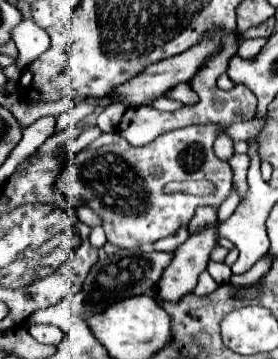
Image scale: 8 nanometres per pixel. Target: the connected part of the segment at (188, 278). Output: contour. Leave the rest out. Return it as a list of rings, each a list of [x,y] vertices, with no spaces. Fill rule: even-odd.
[[[215,224],[209,226],[205,232],[187,238],[175,252],[171,264],[161,274],[161,282],[157,282],[157,302],[171,302],[177,304],[191,294],[197,276],[205,270],[209,262],[209,252],[217,244]]]

